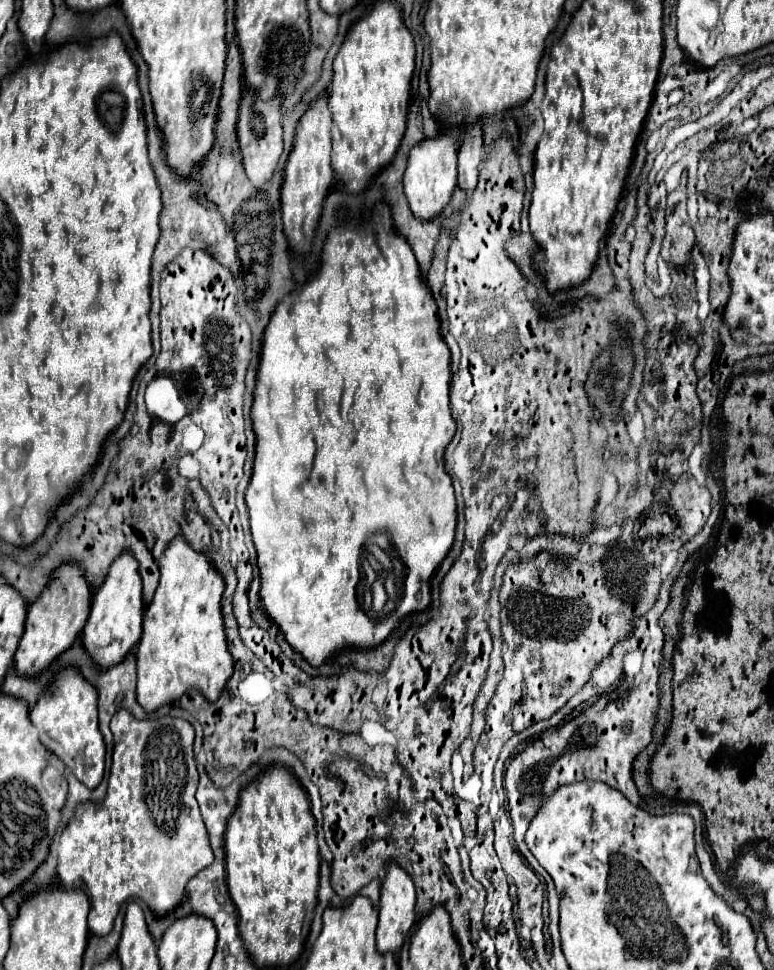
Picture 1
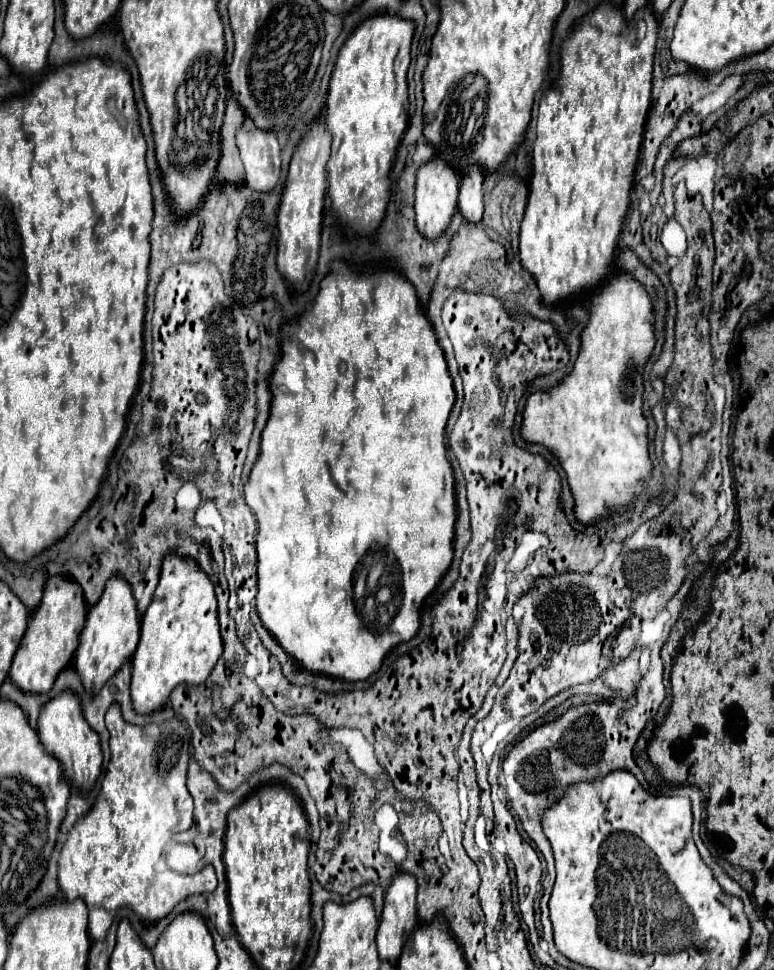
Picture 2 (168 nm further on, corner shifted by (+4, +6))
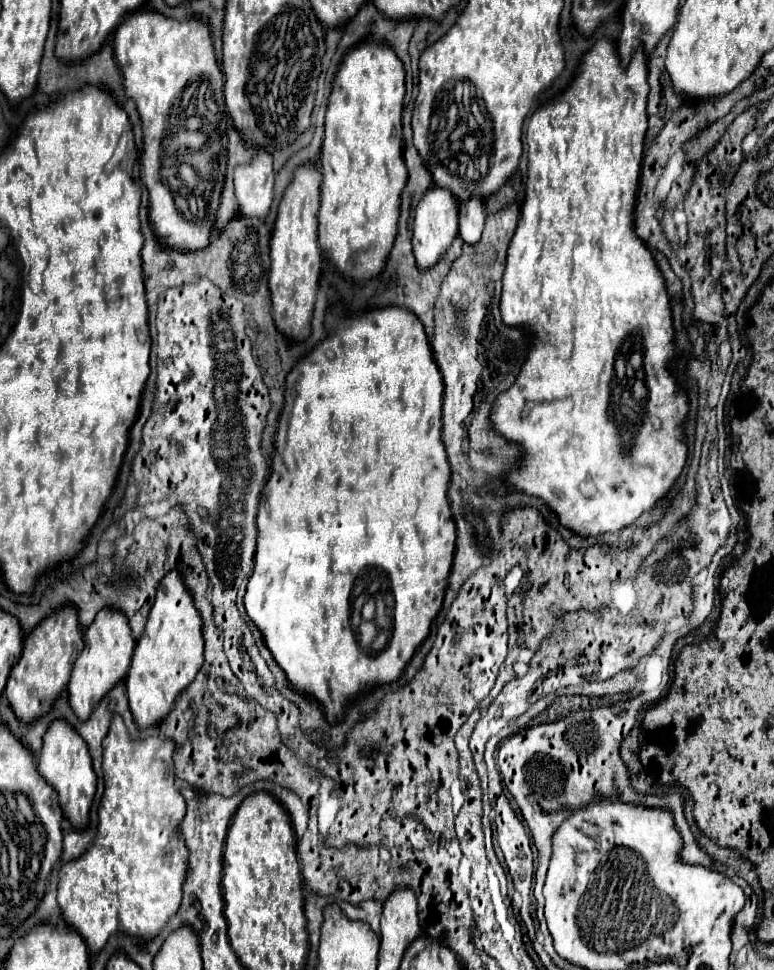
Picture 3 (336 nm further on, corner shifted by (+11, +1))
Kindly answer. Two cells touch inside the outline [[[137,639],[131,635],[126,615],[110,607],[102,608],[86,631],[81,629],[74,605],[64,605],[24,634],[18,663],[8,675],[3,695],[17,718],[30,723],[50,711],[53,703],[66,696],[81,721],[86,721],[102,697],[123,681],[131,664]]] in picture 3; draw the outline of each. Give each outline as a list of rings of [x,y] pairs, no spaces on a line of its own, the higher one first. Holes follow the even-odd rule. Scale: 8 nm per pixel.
[[[64,605],[24,634],[20,660],[12,667],[3,691],[21,722],[44,716],[58,698],[66,696],[73,664],[84,649],[83,633],[74,605]]]
[[[110,607],[102,608],[93,620],[93,624],[83,633],[84,649],[75,660],[68,681],[66,697],[81,721],[86,721],[92,711],[98,707],[102,697],[123,681],[131,664],[132,650],[137,639],[131,635],[131,628],[126,615]]]

